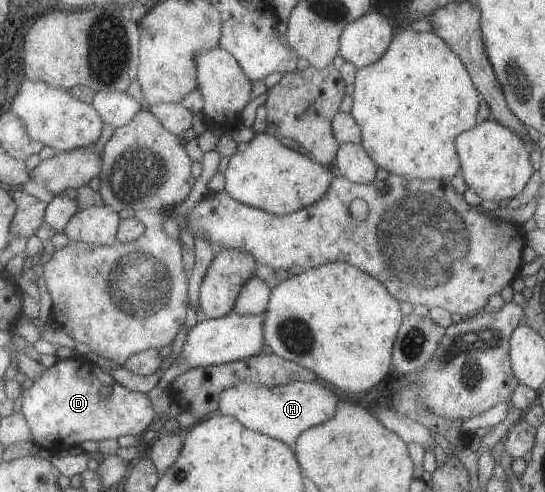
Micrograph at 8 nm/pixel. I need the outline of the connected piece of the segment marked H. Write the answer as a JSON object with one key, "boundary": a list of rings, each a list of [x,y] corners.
{"boundary":[[[240,380],[236,386],[222,390],[216,413],[232,416],[249,430],[264,434],[292,447],[304,430],[330,420],[334,416],[337,403],[336,394],[314,381],[261,386],[254,382]]]}

